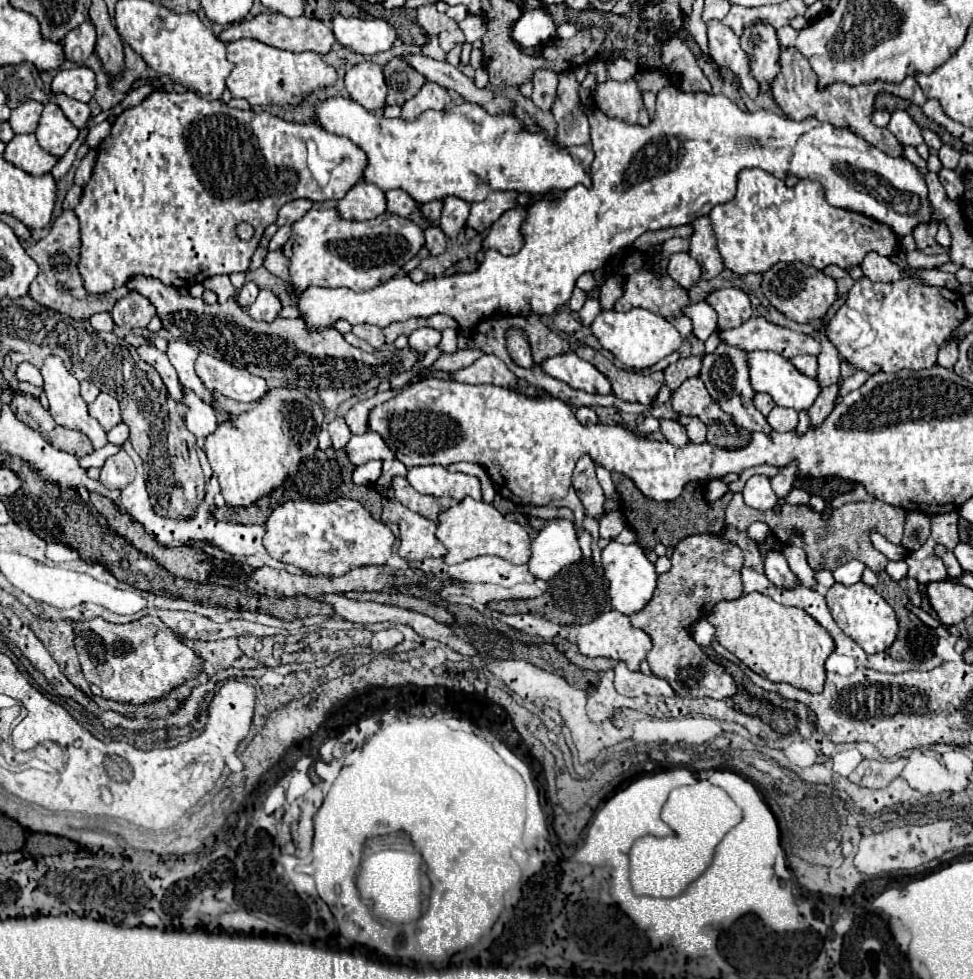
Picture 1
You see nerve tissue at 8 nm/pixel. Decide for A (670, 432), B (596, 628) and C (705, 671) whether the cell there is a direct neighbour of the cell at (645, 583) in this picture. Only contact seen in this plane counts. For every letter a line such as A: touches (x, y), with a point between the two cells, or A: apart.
A: apart
B: touches (621, 612)
C: touches (650, 599)

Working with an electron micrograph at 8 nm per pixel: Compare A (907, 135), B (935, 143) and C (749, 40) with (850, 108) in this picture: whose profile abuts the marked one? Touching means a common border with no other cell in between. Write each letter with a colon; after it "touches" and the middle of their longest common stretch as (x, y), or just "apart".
A: touches (895, 136)
B: apart
C: touches (778, 71)

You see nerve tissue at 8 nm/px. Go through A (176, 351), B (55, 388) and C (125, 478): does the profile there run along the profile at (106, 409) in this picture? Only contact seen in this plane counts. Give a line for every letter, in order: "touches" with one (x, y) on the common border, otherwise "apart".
A: apart
B: touches (95, 418)
C: apart

